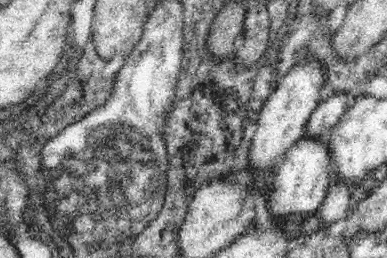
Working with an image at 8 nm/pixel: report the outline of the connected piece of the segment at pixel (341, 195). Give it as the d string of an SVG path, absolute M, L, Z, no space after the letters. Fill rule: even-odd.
M330 179L324 201L317 209L320 213L319 221L322 223L322 227L343 223L348 215L351 198L350 184Z

